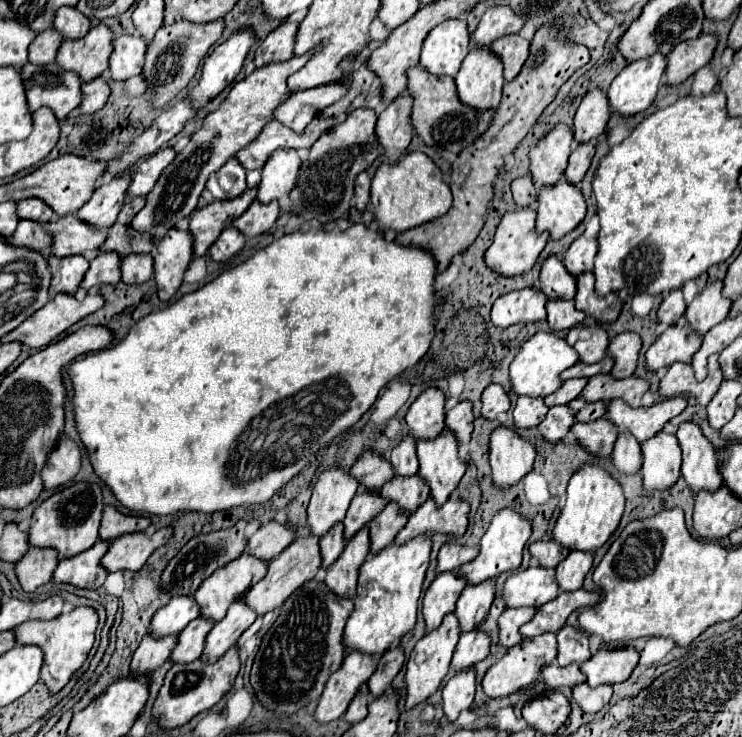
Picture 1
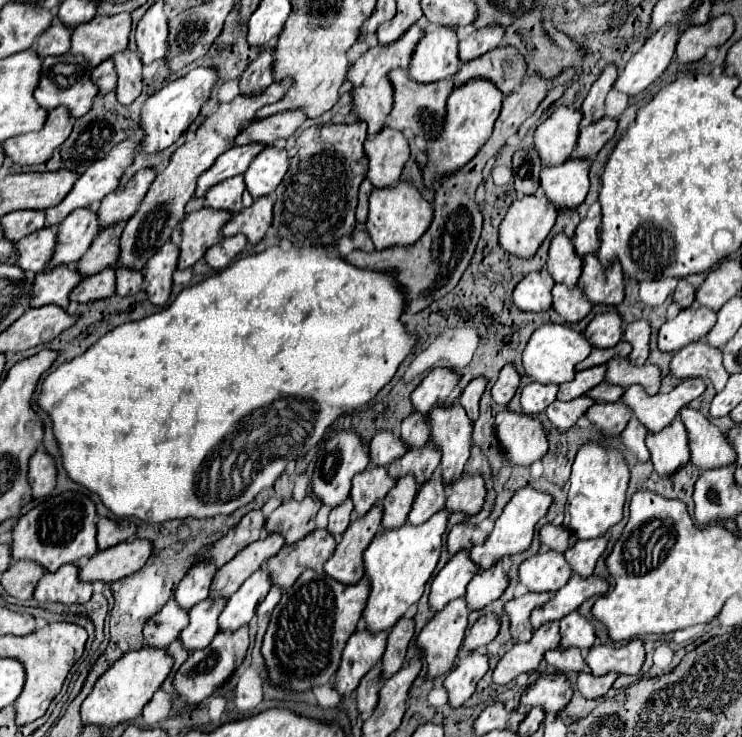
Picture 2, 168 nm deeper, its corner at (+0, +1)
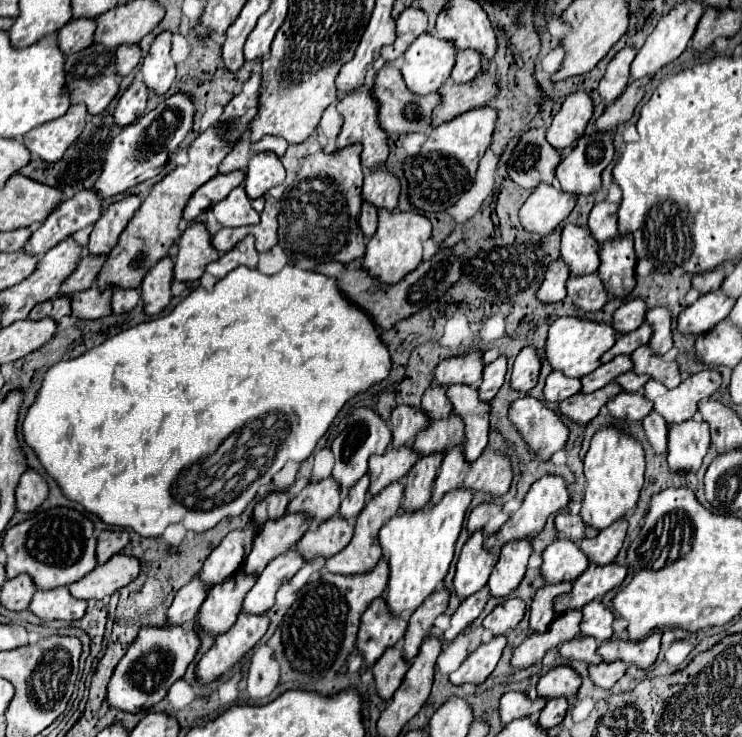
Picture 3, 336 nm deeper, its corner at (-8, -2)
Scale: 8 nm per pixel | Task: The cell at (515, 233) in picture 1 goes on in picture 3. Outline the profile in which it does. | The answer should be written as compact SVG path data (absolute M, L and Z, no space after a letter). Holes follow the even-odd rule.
M538 186L520 208L520 224L526 232L548 236L572 212L576 196L554 186Z

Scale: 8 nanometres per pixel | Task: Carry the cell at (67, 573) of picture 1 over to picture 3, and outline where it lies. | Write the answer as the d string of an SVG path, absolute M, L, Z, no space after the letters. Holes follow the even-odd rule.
M68 586L38 590L30 602L30 610L42 620L80 620L86 608L88 602L74 598Z

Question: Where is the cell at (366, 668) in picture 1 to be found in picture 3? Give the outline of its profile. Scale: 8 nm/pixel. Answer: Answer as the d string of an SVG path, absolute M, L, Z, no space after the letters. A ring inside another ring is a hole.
M382 596L376 598L362 616L356 640L356 650L366 668L372 668L376 660L404 636L404 630L406 622L402 618L390 618L390 614L386 614Z

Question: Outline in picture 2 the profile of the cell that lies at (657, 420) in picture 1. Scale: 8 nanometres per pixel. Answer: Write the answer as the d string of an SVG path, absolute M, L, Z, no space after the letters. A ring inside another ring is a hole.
M682 379L670 393L658 395L648 395L642 387L632 385L622 395L622 401L634 411L634 417L638 417L638 421L654 433L674 421L676 413L704 391L706 383L702 379Z

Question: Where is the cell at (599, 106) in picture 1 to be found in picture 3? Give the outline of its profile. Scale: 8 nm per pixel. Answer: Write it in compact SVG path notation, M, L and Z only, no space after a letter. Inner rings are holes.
M624 48L608 64L604 78L598 84L598 94L602 96L606 106L610 106L614 100L618 100L618 96L626 90L630 64L632 64L634 56L636 56L634 48Z

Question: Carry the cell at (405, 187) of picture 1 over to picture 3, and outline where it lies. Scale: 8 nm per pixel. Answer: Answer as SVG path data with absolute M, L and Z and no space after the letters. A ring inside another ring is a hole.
M378 210L378 230L368 240L364 268L372 276L378 276L384 284L394 284L404 278L406 272L414 270L422 262L422 242L430 238L432 226L424 214L400 212L400 210Z

